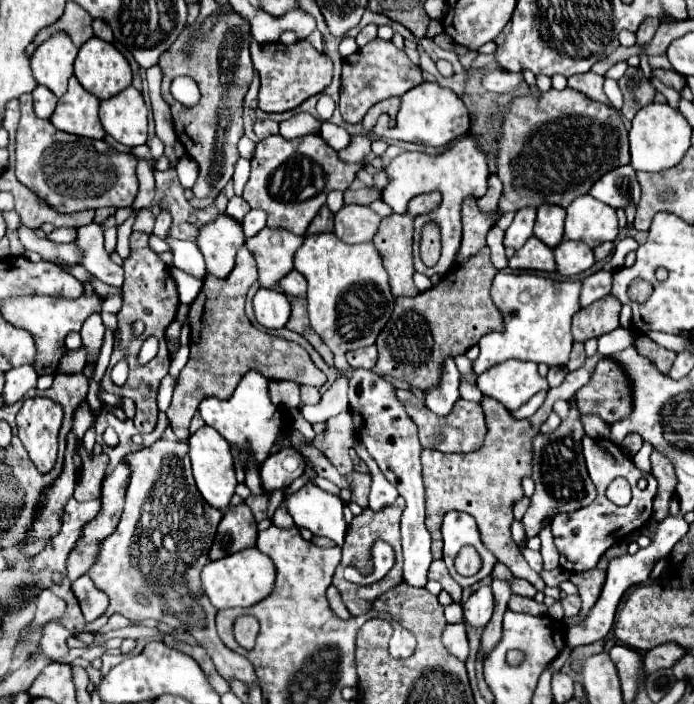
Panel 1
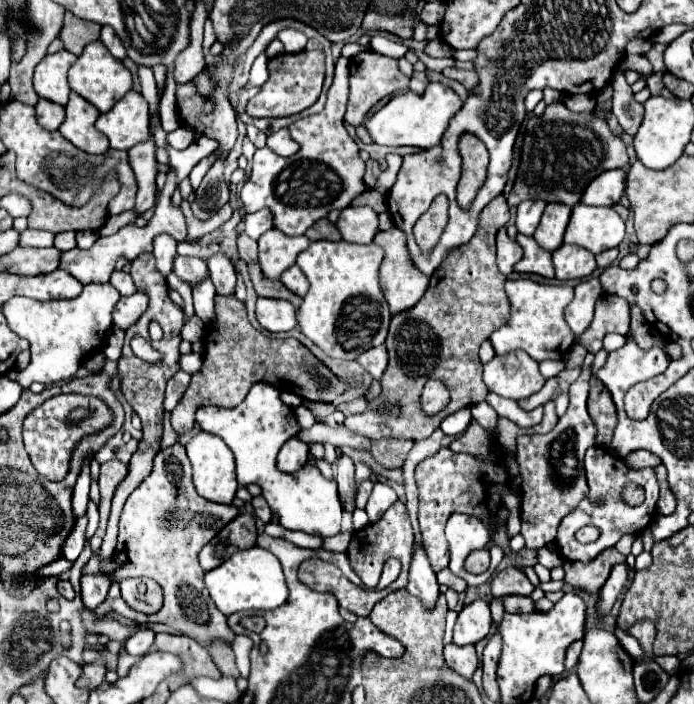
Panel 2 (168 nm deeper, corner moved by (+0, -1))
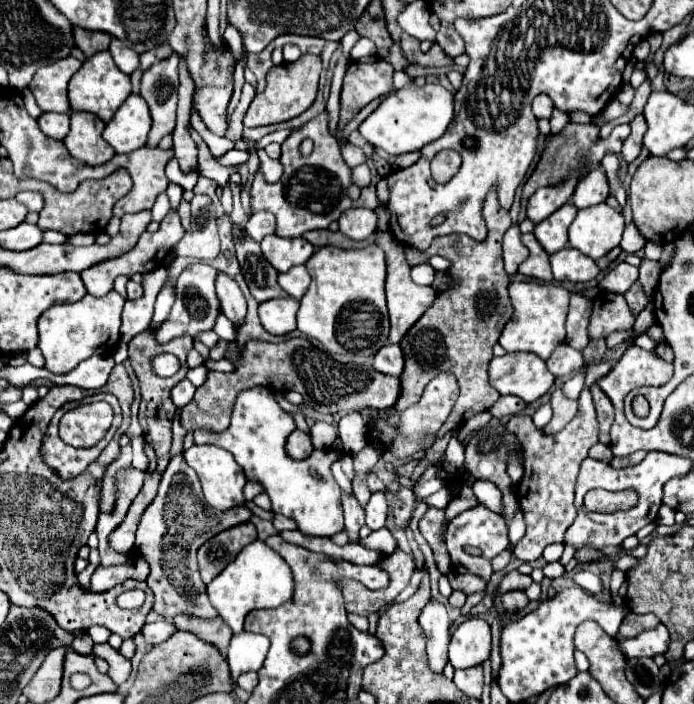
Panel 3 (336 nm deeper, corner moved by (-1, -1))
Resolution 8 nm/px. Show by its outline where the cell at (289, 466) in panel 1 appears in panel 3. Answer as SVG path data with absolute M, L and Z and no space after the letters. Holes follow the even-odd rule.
M294 430L290 436L288 436L288 442L286 442L286 452L290 458L294 460L306 460L310 454L312 454L314 446L312 446L312 440L308 434L304 434L302 430Z

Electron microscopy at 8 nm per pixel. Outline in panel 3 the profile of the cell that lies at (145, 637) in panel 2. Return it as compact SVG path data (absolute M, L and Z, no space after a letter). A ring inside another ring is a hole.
M160 620L160 622L154 622L154 624L146 624L142 628L142 636L148 644L160 644L164 642L166 638L170 638L170 634L176 632L176 626L168 620Z

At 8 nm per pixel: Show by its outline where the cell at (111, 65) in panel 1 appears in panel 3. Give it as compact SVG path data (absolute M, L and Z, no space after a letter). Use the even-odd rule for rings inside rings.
M108 50L98 52L94 56L90 56L80 70L72 76L70 84L68 84L68 100L70 100L70 108L72 110L84 110L84 112L92 112L98 118L102 118L104 122L108 122L114 112L120 108L120 104L130 96L132 92L132 84L130 84L130 76L122 74L122 70L118 70L118 66L114 66L114 60L110 56Z

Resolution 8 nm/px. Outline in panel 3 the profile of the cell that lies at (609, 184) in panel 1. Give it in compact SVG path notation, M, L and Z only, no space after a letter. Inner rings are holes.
M596 168L578 182L572 202L576 208L588 208L604 202L608 196L610 196L610 186L608 186L606 172L602 168Z

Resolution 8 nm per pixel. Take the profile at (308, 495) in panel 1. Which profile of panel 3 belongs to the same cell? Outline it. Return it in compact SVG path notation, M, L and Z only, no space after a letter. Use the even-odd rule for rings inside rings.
M250 388L236 398L232 422L226 430L194 430L196 444L214 444L230 450L242 466L246 480L258 482L272 502L272 512L292 518L298 530L308 536L334 536L344 530L340 486L332 478L330 464L342 454L334 450L314 450L306 460L292 460L286 453L288 436L296 429L292 414L284 412L268 388Z

